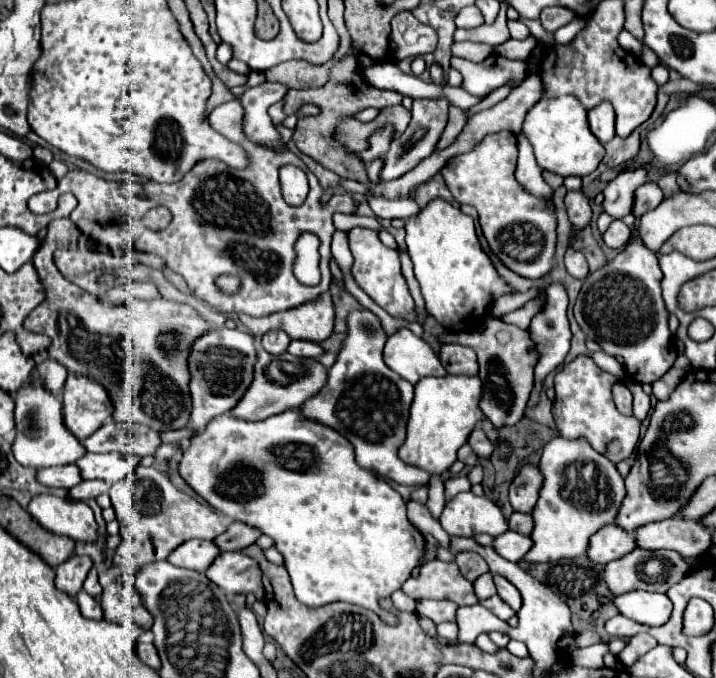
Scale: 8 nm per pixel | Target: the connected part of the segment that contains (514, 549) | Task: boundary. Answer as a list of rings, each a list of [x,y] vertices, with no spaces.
[[[505,531],[503,535],[497,535],[493,539],[493,549],[497,555],[501,555],[507,561],[519,561],[529,549],[531,549],[531,539],[525,535],[519,535],[515,531]]]

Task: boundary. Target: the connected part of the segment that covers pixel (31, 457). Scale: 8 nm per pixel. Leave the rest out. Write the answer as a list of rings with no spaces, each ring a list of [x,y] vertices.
[[[27,385],[13,395],[15,397],[15,429],[17,429],[17,439],[13,443],[13,455],[15,459],[33,469],[43,469],[43,467],[57,467],[65,463],[75,463],[79,457],[85,455],[85,449],[79,445],[77,437],[73,437],[65,427],[63,427],[63,411],[61,411],[61,399],[43,391],[41,387]]]

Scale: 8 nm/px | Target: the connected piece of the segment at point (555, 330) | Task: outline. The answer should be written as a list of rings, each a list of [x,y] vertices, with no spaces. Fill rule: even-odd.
[[[549,283],[547,287],[547,305],[541,313],[537,313],[529,325],[529,335],[531,341],[535,343],[535,349],[539,351],[539,363],[535,365],[535,391],[531,393],[529,405],[537,403],[537,391],[541,389],[547,373],[551,373],[553,369],[557,369],[557,365],[563,363],[565,355],[569,353],[569,341],[571,341],[571,329],[569,329],[569,319],[567,319],[567,291],[563,287],[563,283]]]

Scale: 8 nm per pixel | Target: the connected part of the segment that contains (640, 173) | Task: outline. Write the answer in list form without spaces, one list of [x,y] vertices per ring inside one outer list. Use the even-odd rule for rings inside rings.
[[[637,167],[637,169],[623,171],[613,181],[609,181],[603,191],[603,195],[605,195],[603,211],[607,215],[611,215],[613,219],[621,219],[627,213],[631,213],[633,191],[647,181],[647,175],[649,175],[649,171],[645,167]]]

